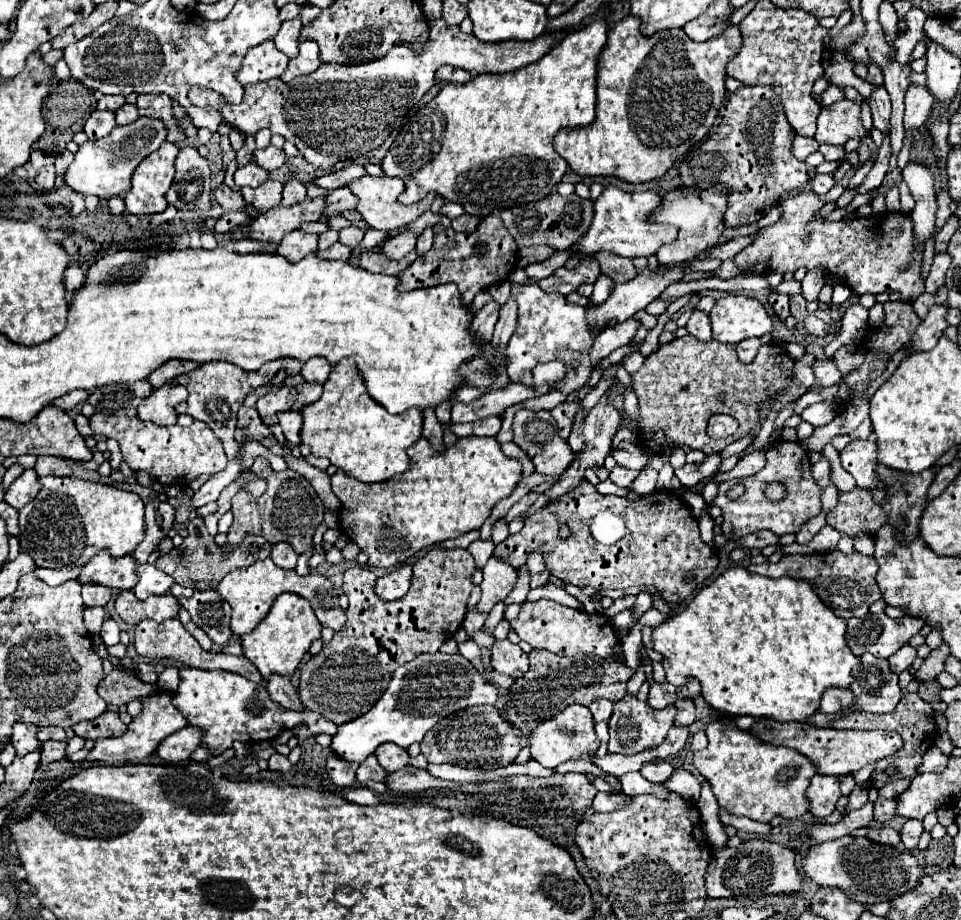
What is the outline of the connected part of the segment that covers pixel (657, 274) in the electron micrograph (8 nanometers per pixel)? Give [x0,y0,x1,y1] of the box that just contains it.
[586,256,684,334]

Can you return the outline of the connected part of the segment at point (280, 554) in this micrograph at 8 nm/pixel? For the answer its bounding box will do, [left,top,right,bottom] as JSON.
[270,544,298,570]

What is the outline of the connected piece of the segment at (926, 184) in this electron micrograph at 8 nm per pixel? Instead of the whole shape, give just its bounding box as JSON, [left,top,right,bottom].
[902,164,938,248]

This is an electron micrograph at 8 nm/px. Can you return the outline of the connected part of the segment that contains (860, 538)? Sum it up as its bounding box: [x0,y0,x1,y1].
[853,534,874,555]

